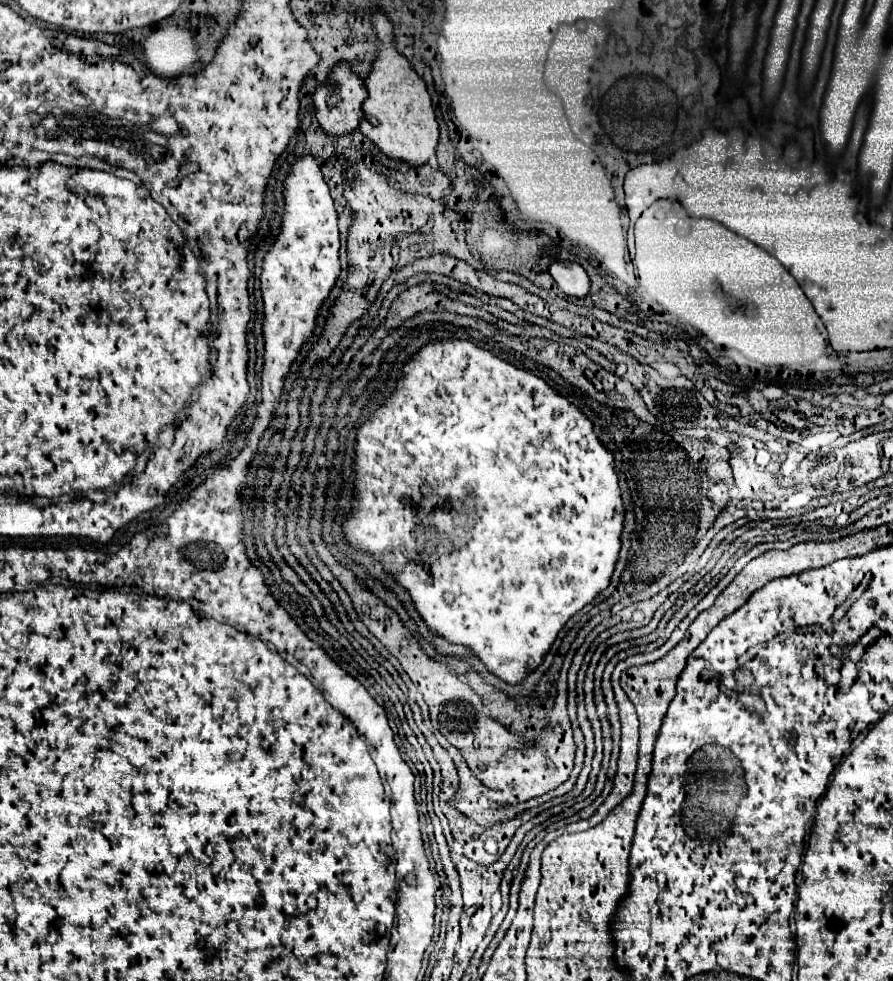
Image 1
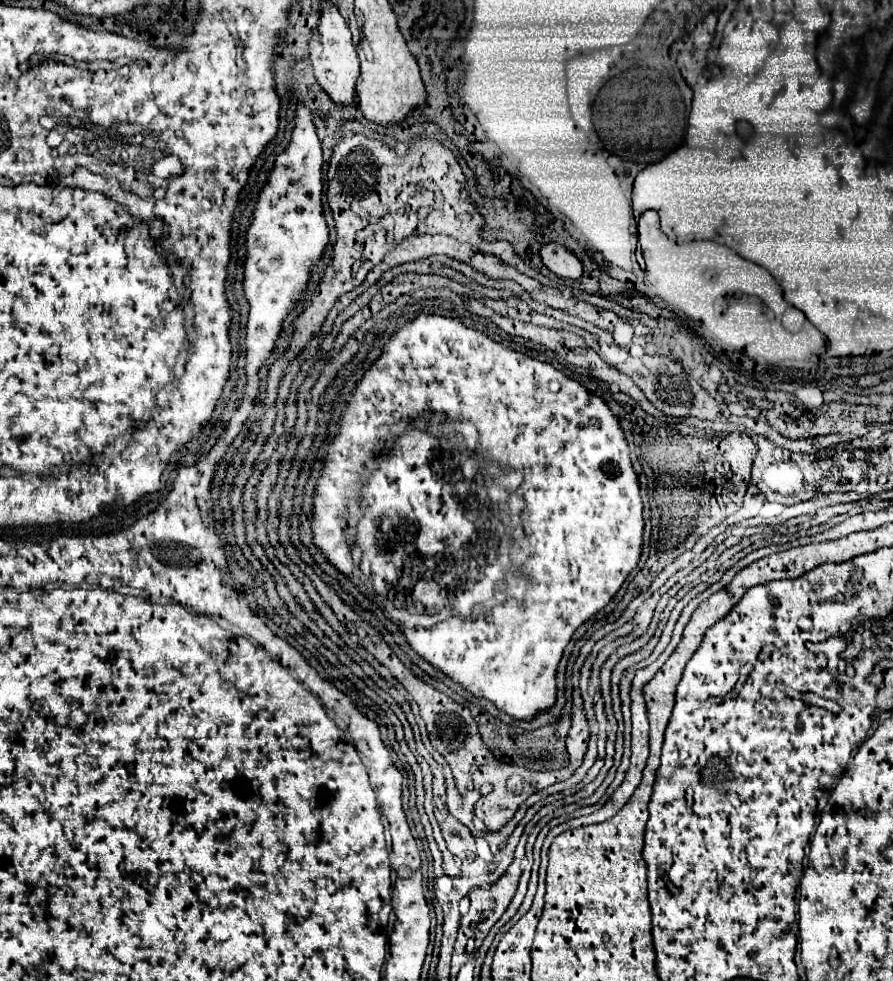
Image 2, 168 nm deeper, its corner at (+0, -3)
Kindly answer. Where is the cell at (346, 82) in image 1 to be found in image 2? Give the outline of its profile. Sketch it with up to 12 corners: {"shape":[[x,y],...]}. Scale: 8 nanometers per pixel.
{"shape":[[334,5],[310,41],[322,91],[336,105],[356,101],[360,61]]}

